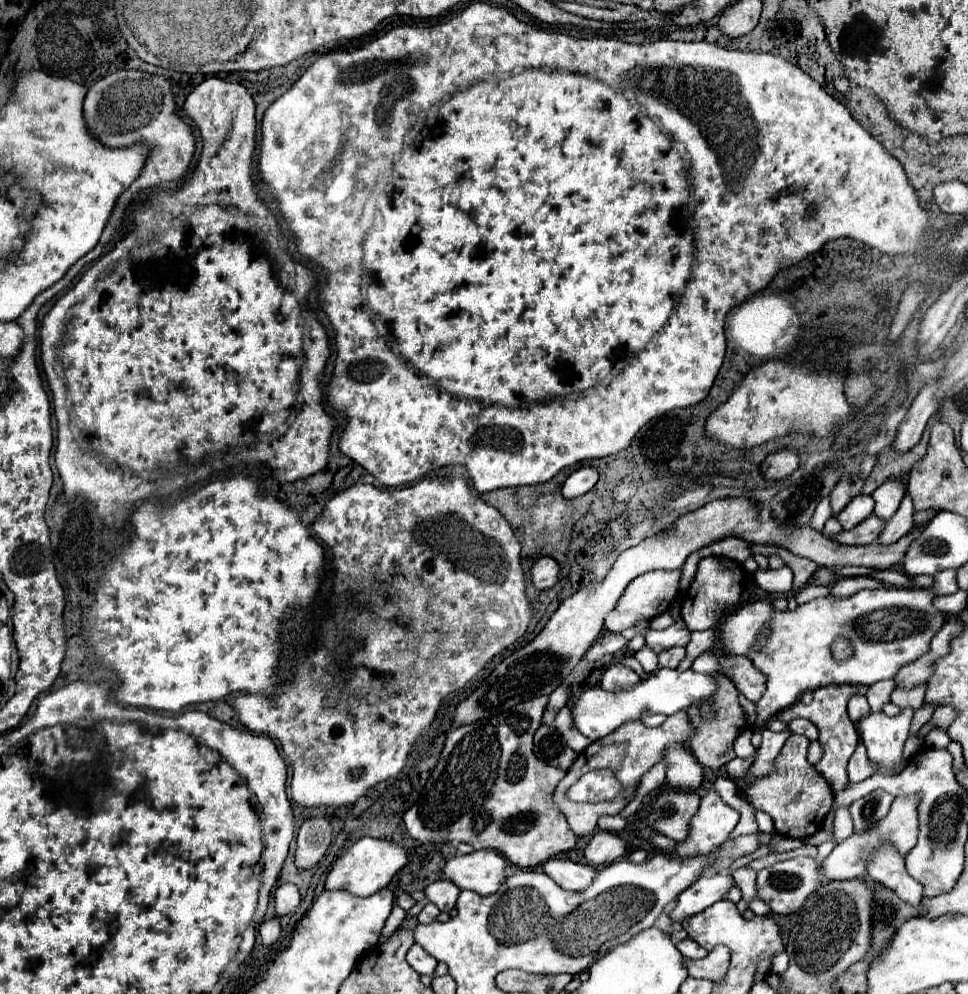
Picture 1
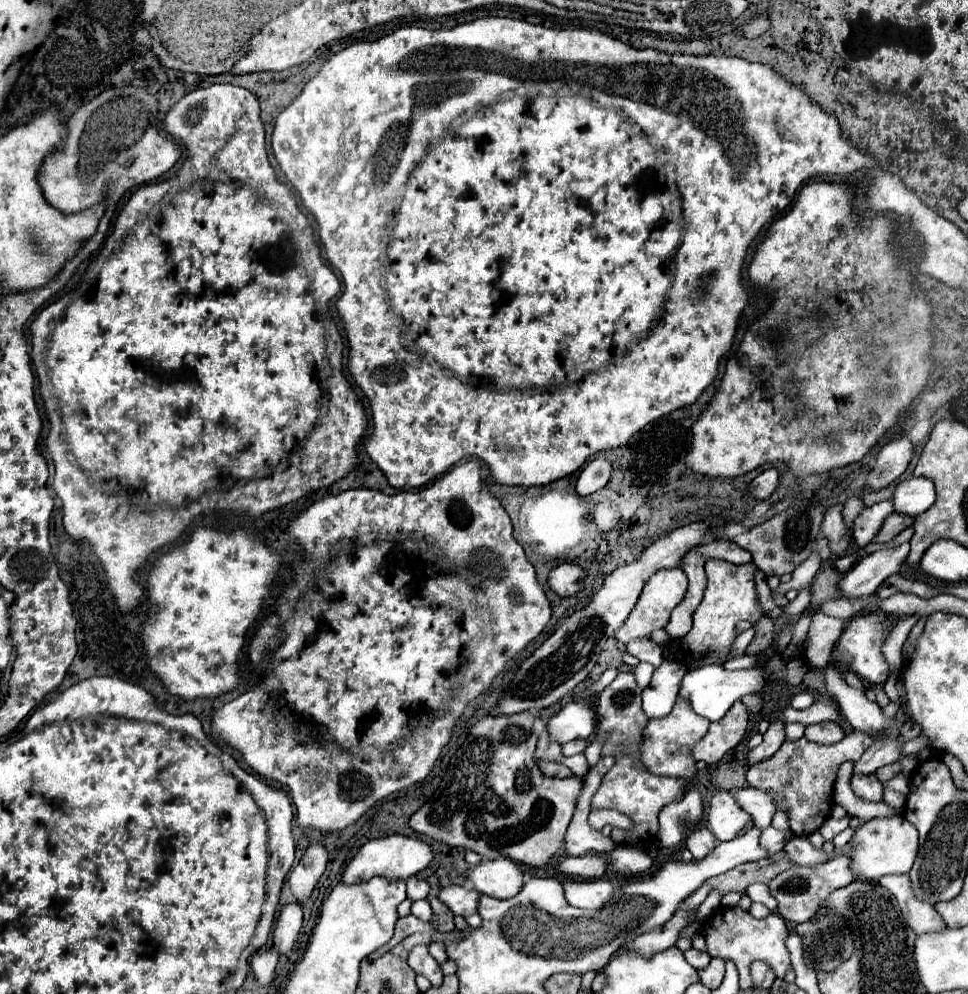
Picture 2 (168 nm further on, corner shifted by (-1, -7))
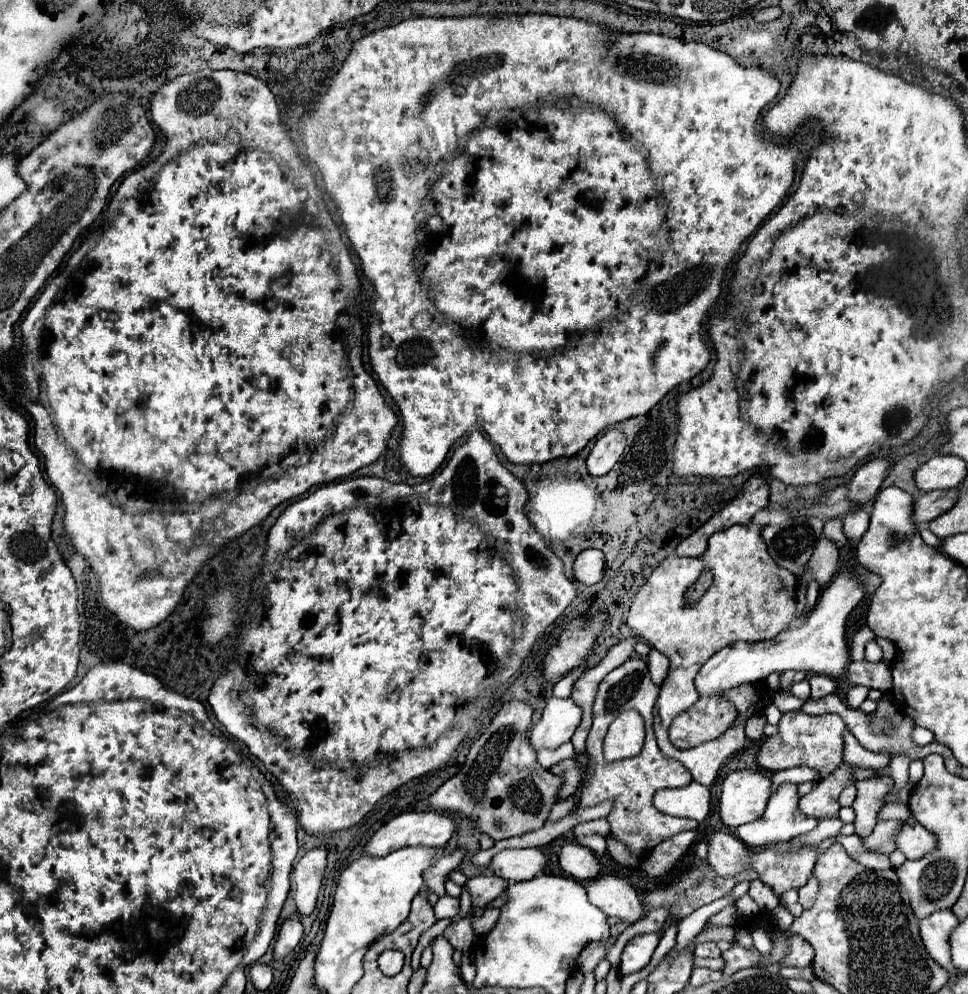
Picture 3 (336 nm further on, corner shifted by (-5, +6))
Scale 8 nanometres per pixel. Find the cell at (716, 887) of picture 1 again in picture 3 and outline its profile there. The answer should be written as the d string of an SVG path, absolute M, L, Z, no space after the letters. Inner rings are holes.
M654 932L654 934L642 934L642 936L636 936L634 940L630 940L622 952L622 962L620 962L620 976L628 976L628 974L634 974L638 970L642 970L644 966L648 966L654 950L656 950L656 944L660 940L660 934Z

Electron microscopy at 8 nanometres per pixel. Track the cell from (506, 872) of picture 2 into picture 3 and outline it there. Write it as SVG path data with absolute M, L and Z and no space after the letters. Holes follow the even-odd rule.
M538 848L502 850L494 856L490 868L496 876L508 882L524 882L542 874L548 866L548 856Z

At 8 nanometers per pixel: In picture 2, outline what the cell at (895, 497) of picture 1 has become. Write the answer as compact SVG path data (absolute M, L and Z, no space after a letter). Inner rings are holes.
M912 477L900 481L892 497L894 511L904 513L908 517L916 517L924 513L934 501L936 501L936 491L932 481L926 477Z

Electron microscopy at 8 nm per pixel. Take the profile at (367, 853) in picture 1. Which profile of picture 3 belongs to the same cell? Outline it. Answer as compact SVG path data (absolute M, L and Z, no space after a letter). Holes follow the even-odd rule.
M426 810L426 812L404 812L396 818L392 818L388 824L384 824L368 842L366 852L372 856L386 856L398 848L404 846L444 846L454 834L458 832L458 822L448 816L448 814L440 814L434 810Z

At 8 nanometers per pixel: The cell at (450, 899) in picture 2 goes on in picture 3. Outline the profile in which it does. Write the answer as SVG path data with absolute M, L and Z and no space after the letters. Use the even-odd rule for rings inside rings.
M476 876L476 878L468 880L466 886L468 886L470 894L472 894L474 908L484 908L486 904L490 904L500 894L506 892L508 880L504 880L500 876Z

